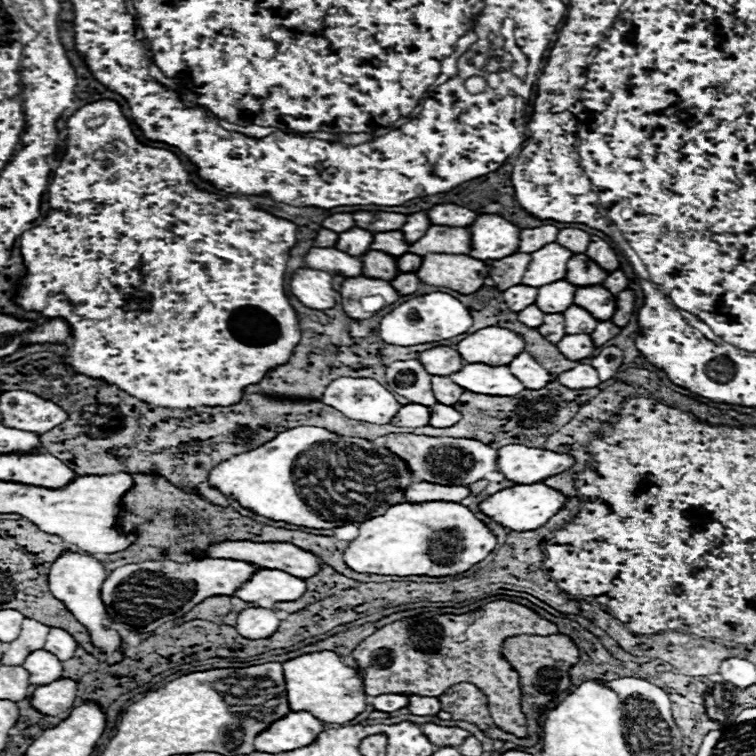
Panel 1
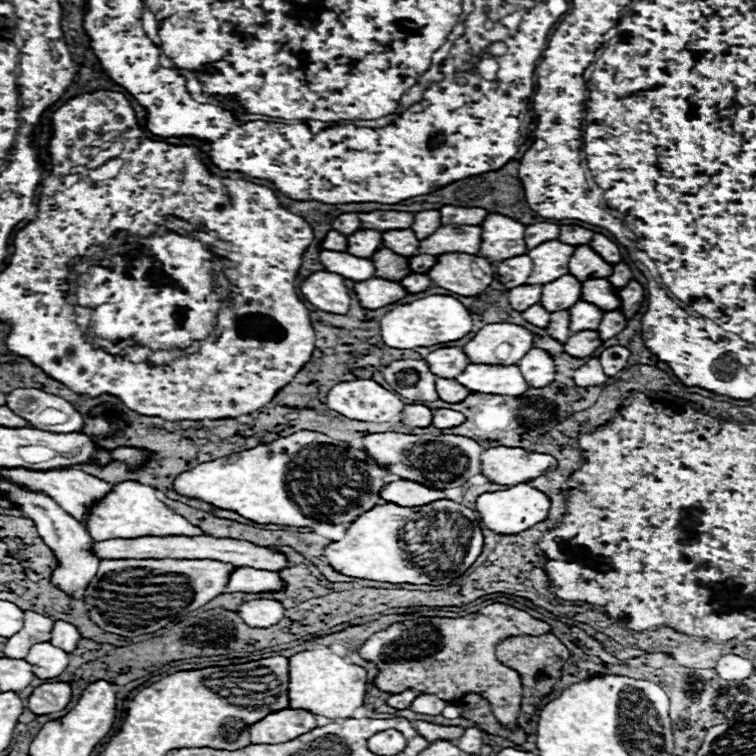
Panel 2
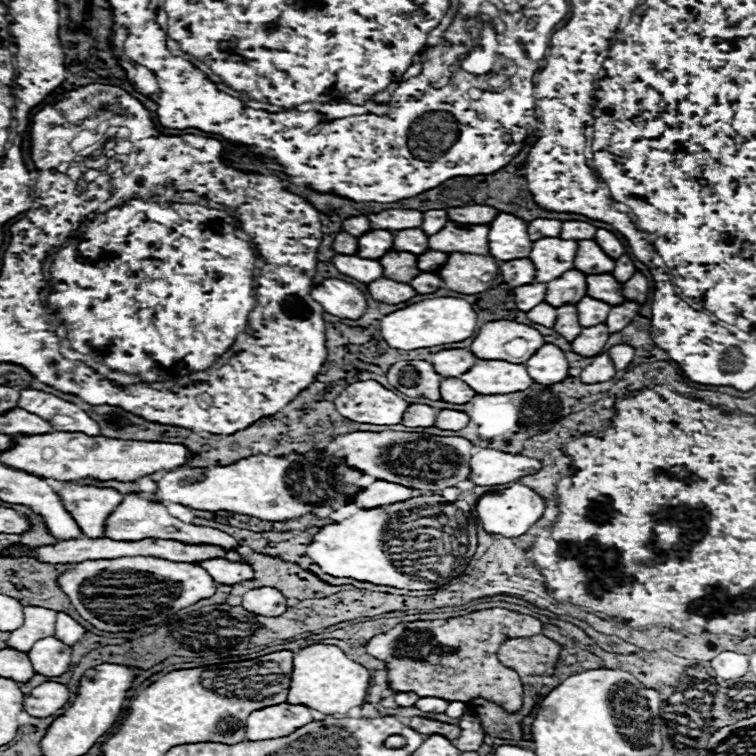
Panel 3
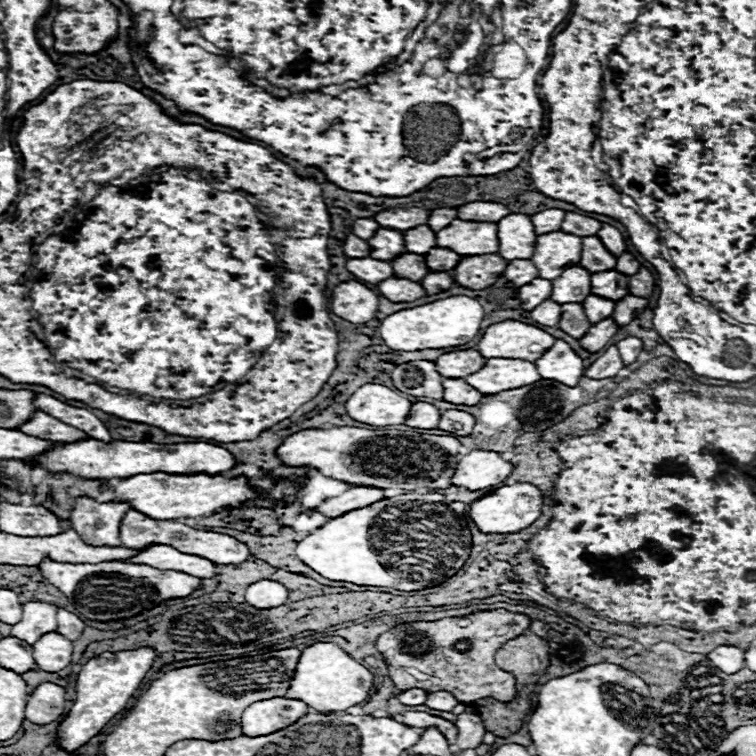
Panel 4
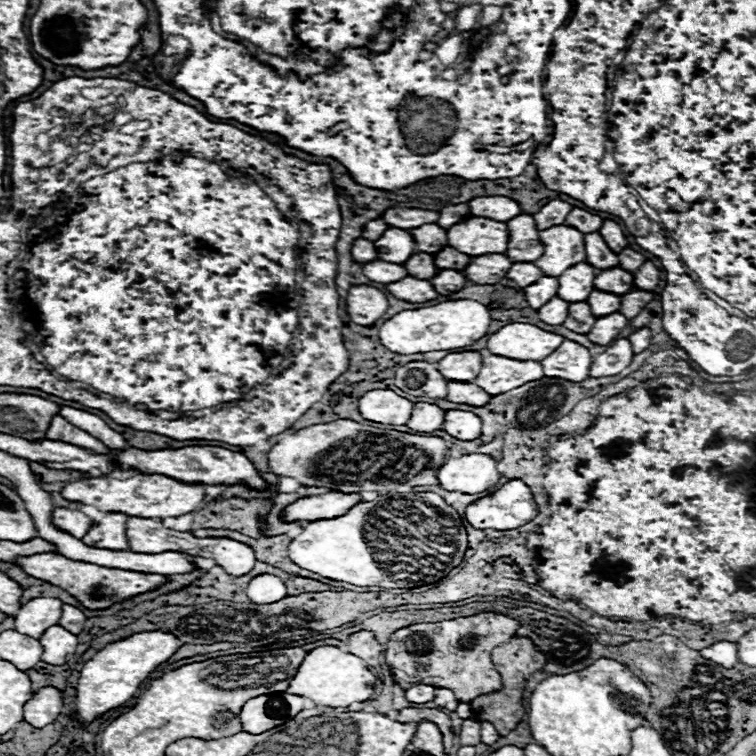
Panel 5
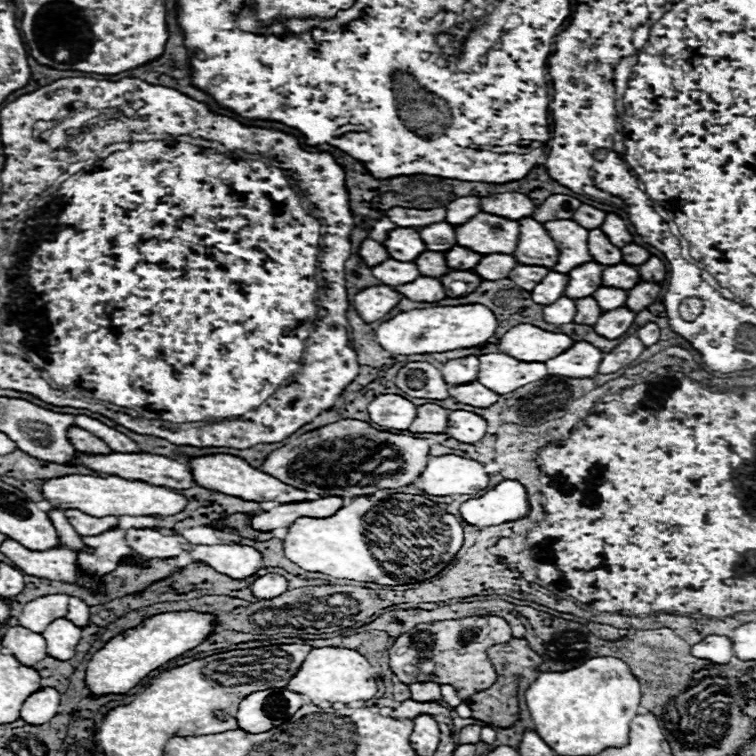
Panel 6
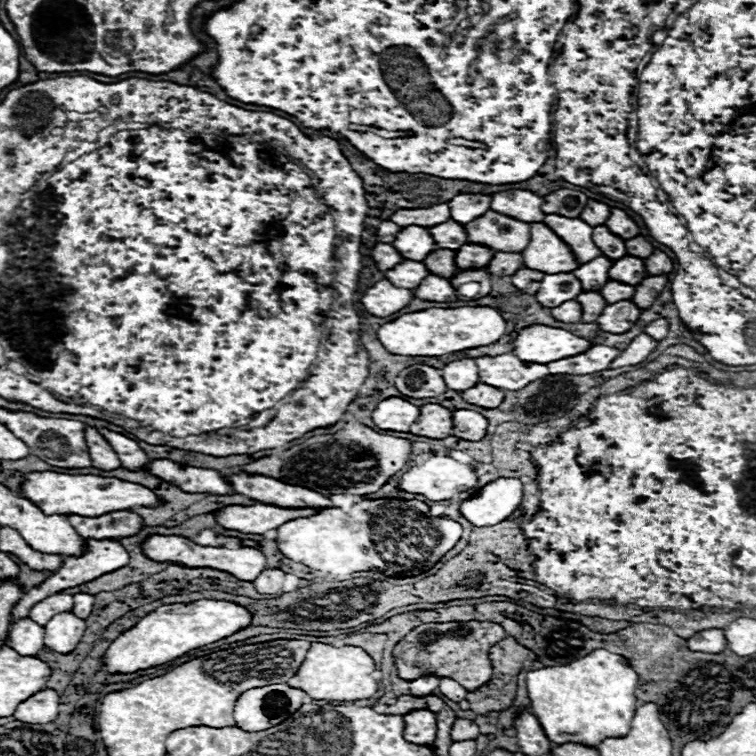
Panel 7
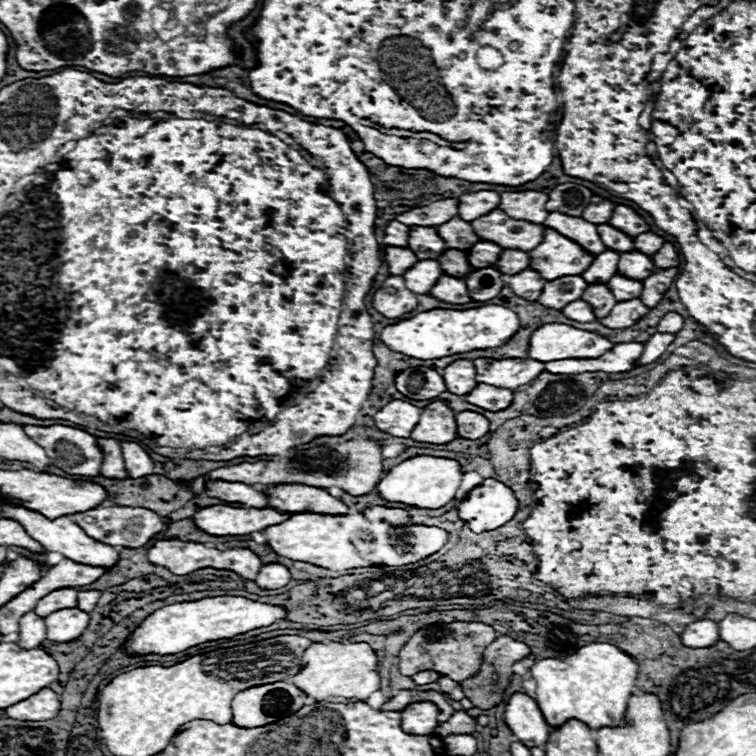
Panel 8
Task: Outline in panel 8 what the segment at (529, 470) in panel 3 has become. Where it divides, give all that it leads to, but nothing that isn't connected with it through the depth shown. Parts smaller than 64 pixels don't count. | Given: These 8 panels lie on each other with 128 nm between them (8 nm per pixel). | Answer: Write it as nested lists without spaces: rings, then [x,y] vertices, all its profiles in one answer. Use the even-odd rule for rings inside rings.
[[[414,456],[388,468],[388,472],[382,476],[376,488],[380,496],[388,502],[404,502],[418,508],[442,508],[454,498],[462,482],[462,476],[464,474],[460,470],[460,464],[456,464],[454,460],[434,456]]]

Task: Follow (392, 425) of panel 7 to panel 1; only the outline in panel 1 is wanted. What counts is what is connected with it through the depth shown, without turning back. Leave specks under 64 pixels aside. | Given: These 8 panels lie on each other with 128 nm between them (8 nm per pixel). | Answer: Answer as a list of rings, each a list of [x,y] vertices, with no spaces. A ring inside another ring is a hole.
[[[336,378],[324,392],[322,402],[344,416],[370,424],[388,424],[402,404],[372,378]]]

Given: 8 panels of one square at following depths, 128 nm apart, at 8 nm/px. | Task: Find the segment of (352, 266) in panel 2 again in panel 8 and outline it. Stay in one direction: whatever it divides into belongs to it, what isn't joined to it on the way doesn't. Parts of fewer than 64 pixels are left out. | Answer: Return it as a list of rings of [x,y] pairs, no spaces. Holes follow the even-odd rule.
[[[420,260],[402,276],[406,280],[406,288],[416,294],[428,294],[430,286],[434,286],[434,280],[438,280],[438,276],[444,276],[444,272],[438,260]]]

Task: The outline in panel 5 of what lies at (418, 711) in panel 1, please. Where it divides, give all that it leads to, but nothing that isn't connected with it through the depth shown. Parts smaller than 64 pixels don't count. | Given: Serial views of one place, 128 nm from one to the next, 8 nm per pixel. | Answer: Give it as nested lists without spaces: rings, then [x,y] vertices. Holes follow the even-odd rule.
[[[436,688],[436,698],[434,698],[434,702],[436,702],[436,706],[446,708],[446,710],[450,710],[450,712],[454,712],[456,706],[458,706],[458,700],[456,700],[454,692],[452,692],[452,690],[446,690],[446,688]]]

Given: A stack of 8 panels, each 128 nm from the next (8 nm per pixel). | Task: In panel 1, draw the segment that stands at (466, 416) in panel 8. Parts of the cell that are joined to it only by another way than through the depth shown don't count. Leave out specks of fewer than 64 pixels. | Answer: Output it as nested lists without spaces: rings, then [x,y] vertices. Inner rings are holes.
[[[436,402],[436,404],[429,407],[430,426],[434,428],[446,428],[446,426],[454,426],[460,422],[460,412],[455,410],[452,406],[446,406]]]

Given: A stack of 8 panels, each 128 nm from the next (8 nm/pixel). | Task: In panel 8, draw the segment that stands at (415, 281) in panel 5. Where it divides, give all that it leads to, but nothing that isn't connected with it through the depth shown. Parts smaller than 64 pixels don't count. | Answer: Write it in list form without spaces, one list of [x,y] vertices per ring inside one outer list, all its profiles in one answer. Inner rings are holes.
[[[446,274],[434,284],[434,288],[430,290],[430,296],[438,298],[442,302],[450,302],[450,304],[472,302],[466,282],[462,278],[454,278],[454,276],[446,276]]]

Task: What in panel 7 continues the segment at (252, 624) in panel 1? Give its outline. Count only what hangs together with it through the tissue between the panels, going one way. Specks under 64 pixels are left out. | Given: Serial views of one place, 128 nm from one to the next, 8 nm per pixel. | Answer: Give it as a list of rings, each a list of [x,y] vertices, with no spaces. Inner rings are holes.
[[[266,568],[252,584],[260,594],[276,594],[284,586],[284,572],[278,568]]]

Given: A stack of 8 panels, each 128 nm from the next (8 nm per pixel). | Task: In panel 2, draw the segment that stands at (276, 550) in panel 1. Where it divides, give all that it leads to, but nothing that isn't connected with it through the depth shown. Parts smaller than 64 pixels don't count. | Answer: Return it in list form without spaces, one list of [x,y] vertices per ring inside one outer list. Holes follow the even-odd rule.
[[[142,536],[134,540],[102,540],[92,544],[92,552],[98,558],[178,558],[178,560],[222,560],[226,564],[234,566],[250,566],[250,568],[270,568],[270,570],[280,570],[286,566],[286,558],[278,552],[272,552],[270,548],[256,546],[244,540],[234,540],[234,538],[212,538],[212,536]]]

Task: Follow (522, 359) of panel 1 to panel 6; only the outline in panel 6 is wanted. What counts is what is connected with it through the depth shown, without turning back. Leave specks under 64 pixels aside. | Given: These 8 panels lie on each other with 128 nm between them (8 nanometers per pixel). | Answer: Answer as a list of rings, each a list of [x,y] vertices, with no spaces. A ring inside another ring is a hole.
[[[576,342],[568,352],[546,362],[546,368],[552,376],[568,378],[592,378],[598,374],[598,364],[602,362],[604,352],[590,342]]]

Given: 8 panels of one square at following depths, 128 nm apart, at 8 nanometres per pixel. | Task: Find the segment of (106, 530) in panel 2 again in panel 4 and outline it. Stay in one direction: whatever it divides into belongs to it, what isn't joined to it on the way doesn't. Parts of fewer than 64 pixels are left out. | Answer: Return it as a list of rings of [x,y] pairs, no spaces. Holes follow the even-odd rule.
[[[132,508],[126,512],[124,520],[122,520],[122,528],[120,528],[120,540],[126,548],[148,548],[148,546],[172,546],[178,552],[184,554],[196,554],[202,558],[208,558],[210,562],[218,564],[218,566],[230,566],[230,564],[242,564],[248,556],[250,550],[246,544],[238,542],[236,538],[228,536],[228,534],[218,534],[218,532],[206,532],[206,530],[196,530],[190,528],[186,524],[174,522],[174,520],[152,520],[148,516],[144,516],[142,512],[134,512]]]

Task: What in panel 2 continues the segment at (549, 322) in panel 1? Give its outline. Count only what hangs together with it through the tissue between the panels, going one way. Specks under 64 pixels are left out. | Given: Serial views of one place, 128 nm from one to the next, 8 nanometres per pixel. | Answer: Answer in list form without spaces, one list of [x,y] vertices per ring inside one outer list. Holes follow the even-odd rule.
[[[554,312],[550,316],[550,324],[548,324],[548,334],[554,336],[556,340],[560,340],[562,344],[568,340],[570,332],[570,312]]]

